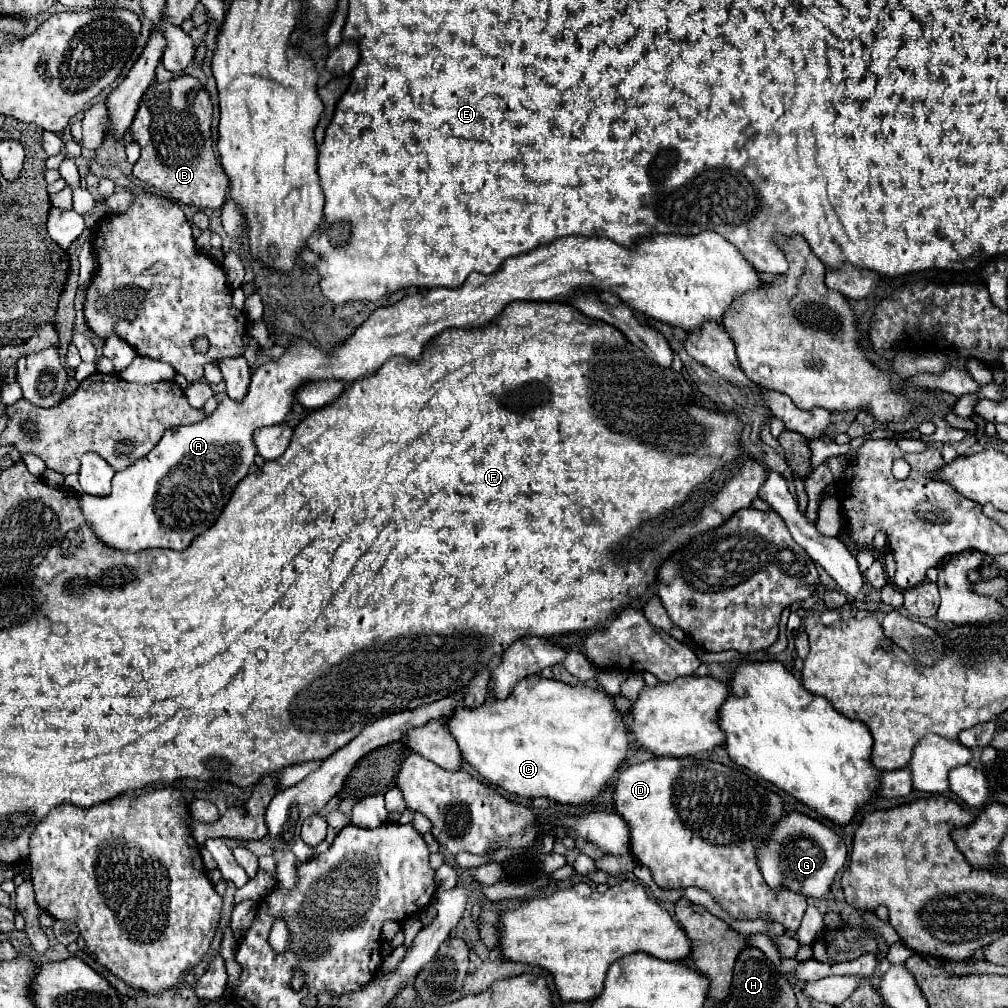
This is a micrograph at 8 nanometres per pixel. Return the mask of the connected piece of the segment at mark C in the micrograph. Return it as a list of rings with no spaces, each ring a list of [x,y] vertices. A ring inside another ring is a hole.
[[[539,674],[521,680],[515,692],[503,702],[489,700],[479,708],[465,708],[461,704],[455,708],[455,716],[451,716],[447,726],[463,758],[495,786],[521,798],[549,798],[569,806],[589,804],[599,798],[611,778],[621,770],[631,750],[627,724],[615,708],[611,694],[589,686],[569,686],[559,680],[547,680]]]

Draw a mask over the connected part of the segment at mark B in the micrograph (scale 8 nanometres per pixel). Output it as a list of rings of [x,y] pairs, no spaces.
[[[181,74],[169,82],[153,82],[145,90],[129,128],[131,140],[141,148],[141,158],[133,166],[135,178],[181,204],[221,208],[227,198],[229,180],[213,152],[211,114],[211,98],[197,78]]]

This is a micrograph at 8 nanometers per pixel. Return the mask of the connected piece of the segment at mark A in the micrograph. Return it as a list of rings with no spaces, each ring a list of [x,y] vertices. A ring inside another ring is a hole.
[[[703,232],[699,236],[649,236],[647,240],[641,240],[633,250],[621,248],[619,244],[607,238],[585,238],[585,236],[559,238],[549,246],[535,248],[523,256],[505,260],[503,266],[493,274],[471,274],[459,288],[453,288],[453,290],[443,286],[431,288],[423,294],[407,296],[389,308],[377,308],[351,336],[347,336],[329,352],[315,348],[303,338],[291,340],[291,344],[285,348],[279,360],[271,360],[255,368],[249,390],[241,402],[223,398],[219,406],[215,408],[215,412],[209,414],[205,420],[189,424],[189,426],[169,428],[159,440],[159,444],[145,458],[141,458],[133,466],[113,476],[113,488],[109,496],[95,498],[95,496],[81,494],[85,518],[91,524],[93,532],[97,532],[97,536],[105,544],[115,546],[119,550],[139,552],[147,548],[169,548],[169,550],[183,552],[185,548],[191,546],[191,542],[197,536],[201,536],[207,528],[215,524],[215,520],[221,516],[237,484],[249,474],[249,468],[253,466],[253,458],[257,456],[257,446],[253,442],[255,430],[285,422],[287,414],[293,410],[293,404],[297,402],[295,394],[301,386],[305,386],[313,378],[339,380],[339,382],[353,384],[357,380],[363,380],[375,374],[391,358],[421,360],[425,348],[443,330],[483,328],[491,324],[497,316],[501,316],[505,306],[515,300],[567,302],[569,296],[577,290],[601,290],[601,292],[613,290],[629,308],[643,312],[653,320],[677,326],[685,330],[687,334],[691,334],[691,332],[699,332],[705,322],[721,324],[725,314],[733,310],[733,302],[737,296],[743,296],[747,292],[757,292],[763,288],[765,288],[765,282],[759,278],[759,272],[743,258],[743,254],[733,244],[729,244],[723,236],[715,232]],[[213,482],[215,482],[215,492],[209,492],[207,488],[213,486]]]

